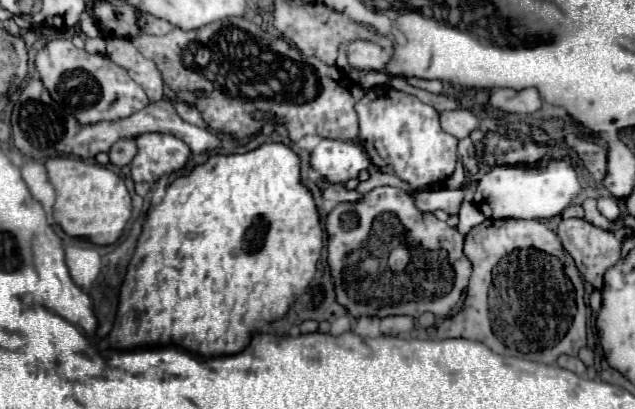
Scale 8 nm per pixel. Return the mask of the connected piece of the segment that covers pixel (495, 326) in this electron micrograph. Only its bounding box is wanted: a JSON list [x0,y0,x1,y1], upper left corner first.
[437,220,587,364]

